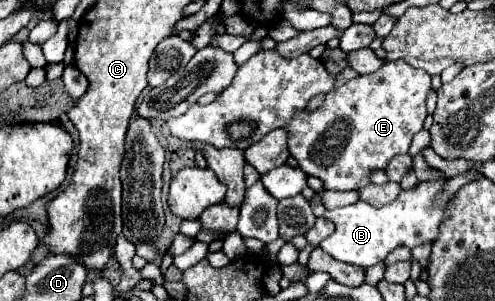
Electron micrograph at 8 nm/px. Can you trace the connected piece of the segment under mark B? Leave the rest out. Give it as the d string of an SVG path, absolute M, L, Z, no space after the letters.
M446 178L420 182L414 190L402 190L392 204L382 208L362 206L362 202L356 202L352 206L326 210L324 218L334 224L334 232L320 244L320 248L334 260L370 268L378 262L384 262L386 256L398 246L414 248L424 242L434 242L438 226L446 218L446 208L448 208L448 204L434 208L434 198L444 188L444 184Z

